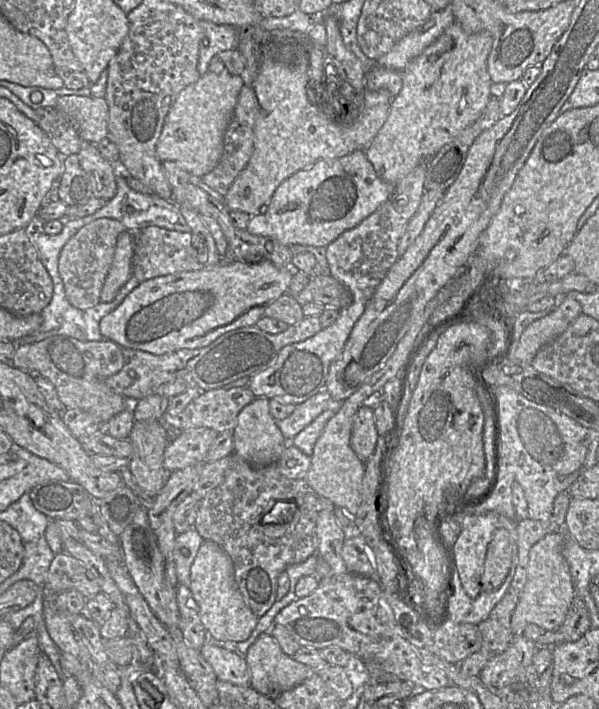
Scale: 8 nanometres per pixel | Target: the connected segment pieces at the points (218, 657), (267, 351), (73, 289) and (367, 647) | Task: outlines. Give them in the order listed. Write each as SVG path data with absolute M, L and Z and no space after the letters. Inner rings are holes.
M210 640L200 649L201 656L210 664L219 680L236 686L250 686L250 674L245 658Z
M309 316L278 334L262 331L256 325L247 326L221 335L206 347L180 349L162 355L122 347L124 366L118 373L107 377L104 383L130 402L155 394L171 399L189 388L216 389L268 368L284 346L304 341L321 329L319 316Z
M99 218L81 227L63 246L58 260L59 274L68 301L85 310L100 303L100 294L111 266L118 235L125 226L113 218Z
M346 572L343 574L327 575L326 577L322 578L319 581L318 587L311 594L309 594L308 596L303 597L303 598L298 598L294 602L291 602L289 605L284 607L274 617L273 624L274 624L274 626L279 625L279 626L282 626L283 628L285 628L288 631L288 633L291 635L291 637L300 645L300 647L302 647L302 646L303 647L311 647L311 648L320 650L325 647L336 646L336 647L339 647L340 649L342 649L346 652L349 652L349 653L353 654L354 656L358 657L359 659L361 659L363 661L364 664L366 661L378 661L382 665L382 667L386 673L396 675L398 678L400 678L404 681L413 683L418 688L417 692L423 692L426 690L429 690L429 691L430 690L439 690L439 689L454 685L448 679L447 675L445 674L445 672L443 670L441 670L435 666L427 665L427 664L423 663L421 661L419 655L415 651L414 647L405 638L403 638L399 634L399 628L396 626L393 611L384 597L383 589L382 589L381 585L376 580L374 580L372 578L369 578L366 576L361 576L361 575L356 575L356 574L351 574L349 572Z

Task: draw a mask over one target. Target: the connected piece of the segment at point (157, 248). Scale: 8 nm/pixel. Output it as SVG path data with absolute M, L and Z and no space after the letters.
M151 225L133 232L133 237L132 274L139 282L176 272L194 271L205 266L198 260L199 237L192 232L180 232Z

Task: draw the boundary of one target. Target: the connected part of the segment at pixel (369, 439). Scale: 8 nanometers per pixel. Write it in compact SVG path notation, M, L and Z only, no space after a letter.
M362 405L355 415L350 446L362 463L366 463L374 453L378 440L374 411Z

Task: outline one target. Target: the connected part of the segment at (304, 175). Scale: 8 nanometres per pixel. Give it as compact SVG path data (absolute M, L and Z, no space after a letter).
M364 150L331 160L319 160L284 180L273 193L269 205L251 216L246 230L273 238L285 246L326 248L343 232L354 228L375 212L391 195L394 186L376 174Z

